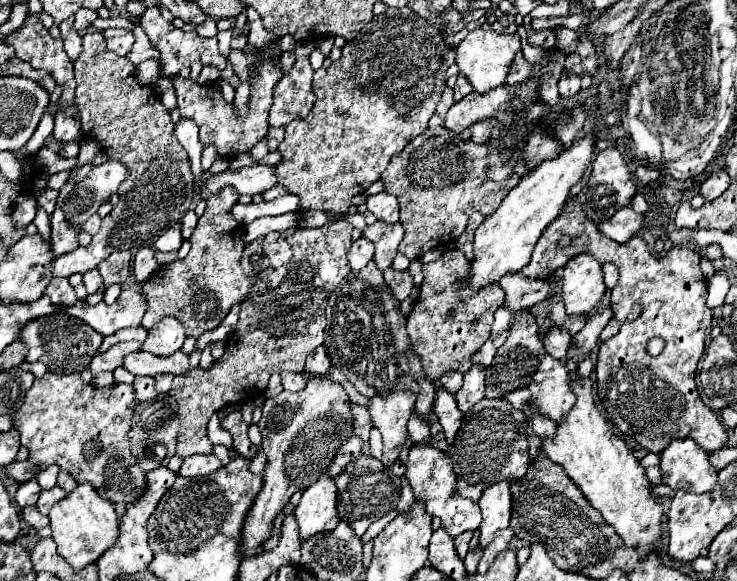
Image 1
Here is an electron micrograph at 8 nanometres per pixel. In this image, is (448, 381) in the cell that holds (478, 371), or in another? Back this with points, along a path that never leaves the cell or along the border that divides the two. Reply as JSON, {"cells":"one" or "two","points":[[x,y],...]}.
{"cells":"two","points":[[455,395],[457,394],[457,392],[459,392],[461,386],[463,385],[463,375]]}

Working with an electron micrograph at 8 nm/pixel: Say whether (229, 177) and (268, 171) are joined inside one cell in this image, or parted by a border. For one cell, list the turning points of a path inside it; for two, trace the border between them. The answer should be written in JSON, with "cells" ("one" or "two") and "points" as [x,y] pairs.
{"cells":"one","points":[[241,184]]}

